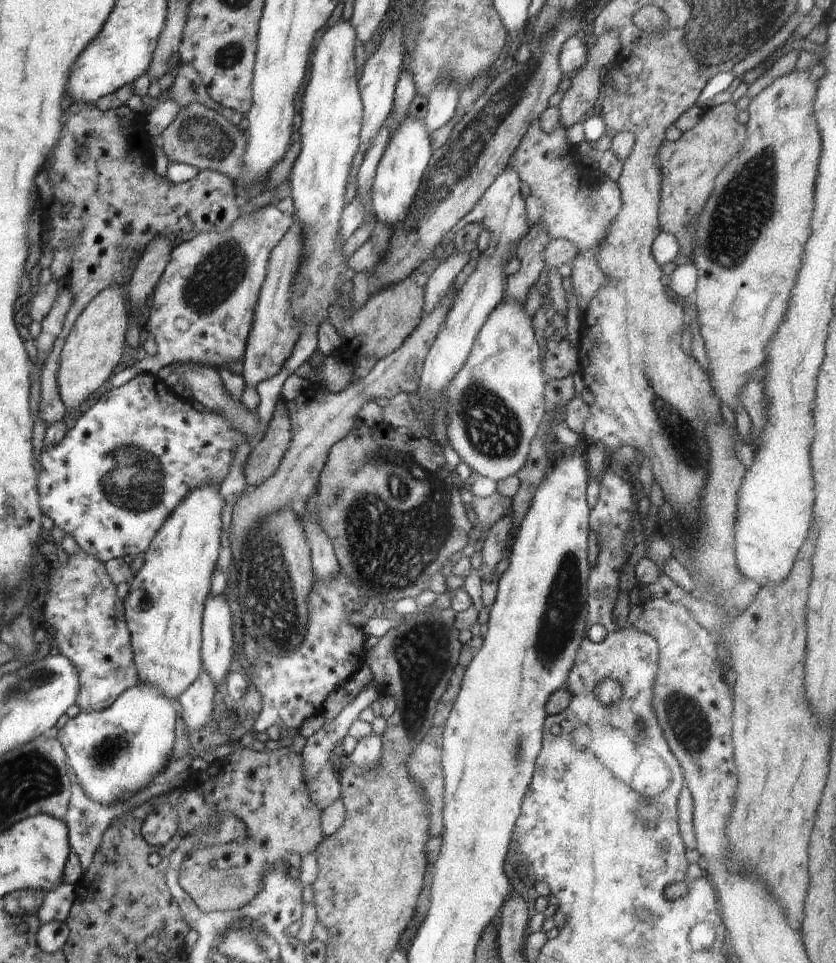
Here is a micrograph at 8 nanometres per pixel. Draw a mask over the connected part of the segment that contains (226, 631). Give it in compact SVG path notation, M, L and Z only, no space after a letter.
M210 594L204 604L201 626L201 658L214 686L222 684L232 662L232 614L220 596Z

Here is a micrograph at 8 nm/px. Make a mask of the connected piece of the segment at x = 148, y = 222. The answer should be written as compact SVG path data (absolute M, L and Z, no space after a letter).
M69 102L66 107L66 132L62 132L62 140L58 140L54 156L50 156L50 168L46 168L46 174L42 170L42 176L38 176L38 196L42 200L40 207L43 213L41 235L46 236L46 248L53 251L68 248L72 256L68 274L63 279L63 284L68 286L72 294L72 306L66 315L62 332L45 359L40 377L38 412L44 422L48 423L47 426L60 422L67 411L58 388L60 354L66 337L82 310L105 288L128 282L139 261L139 255L154 237L172 236L176 239L188 232L222 232L230 228L239 217L240 200L234 190L234 181L228 176L202 169L191 180L179 184L166 182L159 176L153 169L154 143L145 125L145 116L125 105L104 112L97 104Z

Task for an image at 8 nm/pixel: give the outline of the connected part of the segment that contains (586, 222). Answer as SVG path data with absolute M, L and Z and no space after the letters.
M534 121L522 142L512 154L509 163L516 168L516 174L528 184L532 196L542 201L544 212L541 218L548 236L552 239L570 240L578 251L590 250L607 236L614 218L622 208L621 190L610 178L597 177L593 172L582 172L576 168L578 147L570 145L566 127L544 132L538 121Z

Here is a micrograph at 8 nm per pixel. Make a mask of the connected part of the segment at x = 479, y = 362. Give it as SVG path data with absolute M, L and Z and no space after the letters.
M504 299L502 303L494 308L494 312L490 312L488 320L482 324L480 332L476 334L476 340L474 340L470 354L466 356L462 368L459 368L458 372L452 376L452 382L448 384L448 388L446 388L446 392L444 392L444 396L448 397L448 403L445 407L448 443L454 450L456 450L456 454L458 454L460 460L465 462L471 470L474 470L476 474L491 478L496 482L500 482L500 480L504 480L512 475L516 475L518 470L524 466L524 463L528 460L531 441L536 438L542 418L544 418L544 412L546 412L546 406L544 406L546 380L542 372L541 349L538 346L537 337L535 336L532 318L527 314L524 306L524 303L520 304L520 302L516 302L516 300Z

